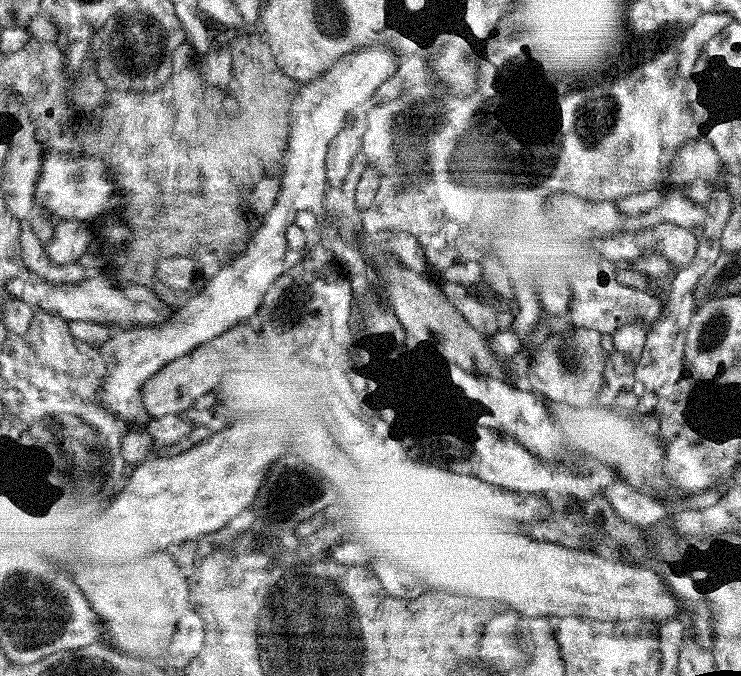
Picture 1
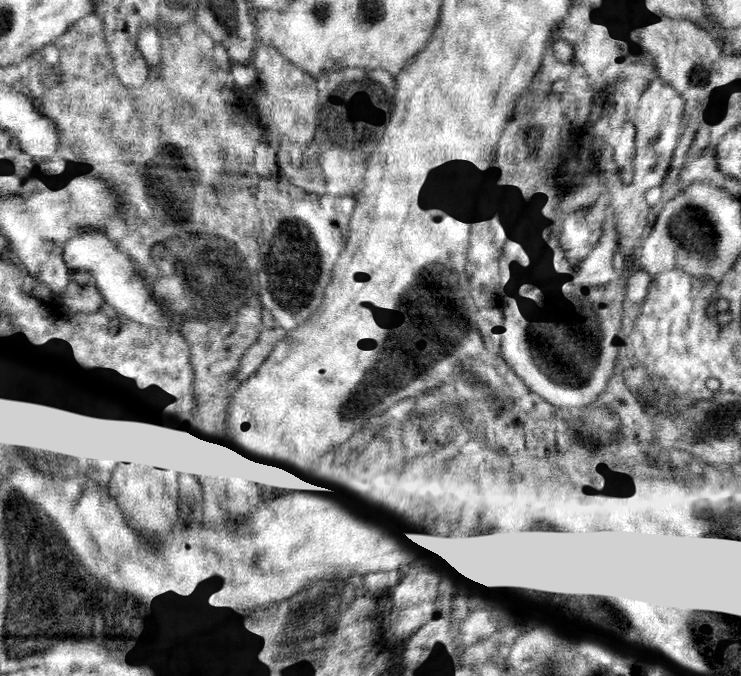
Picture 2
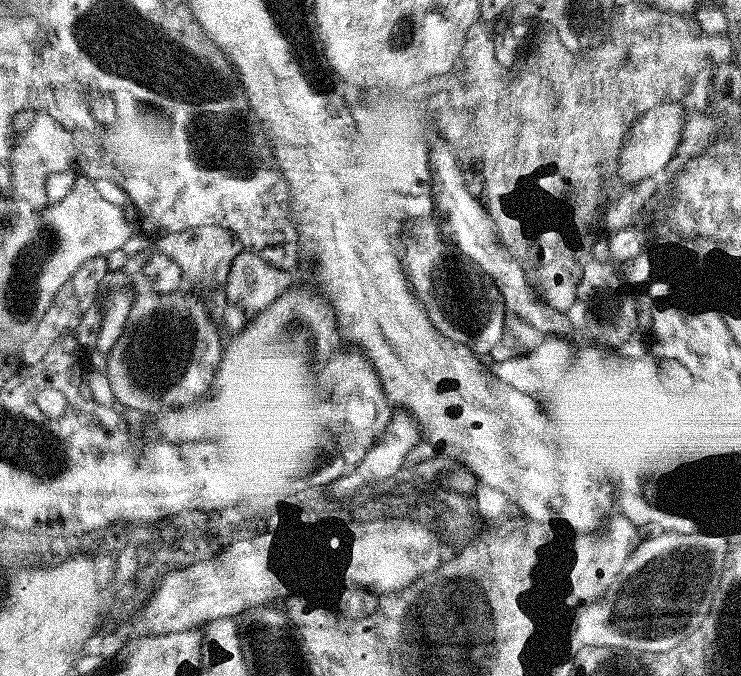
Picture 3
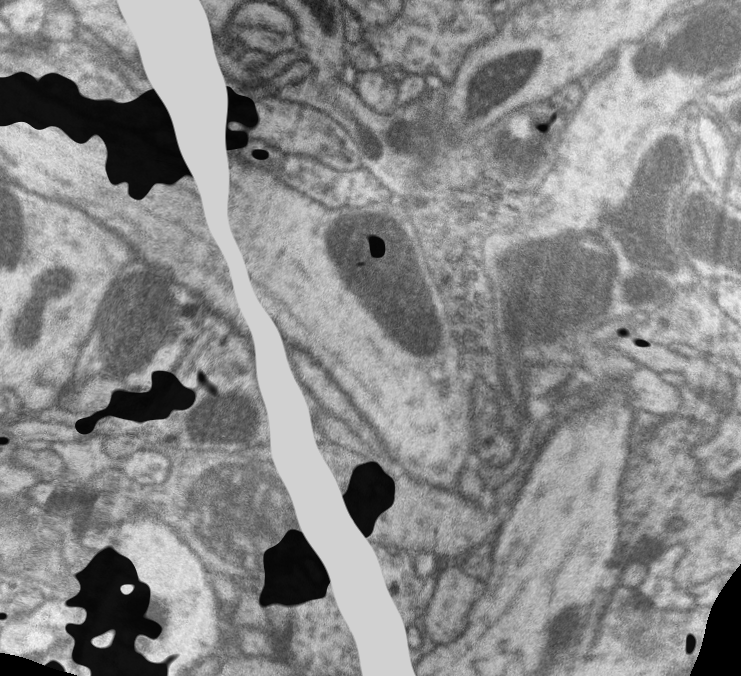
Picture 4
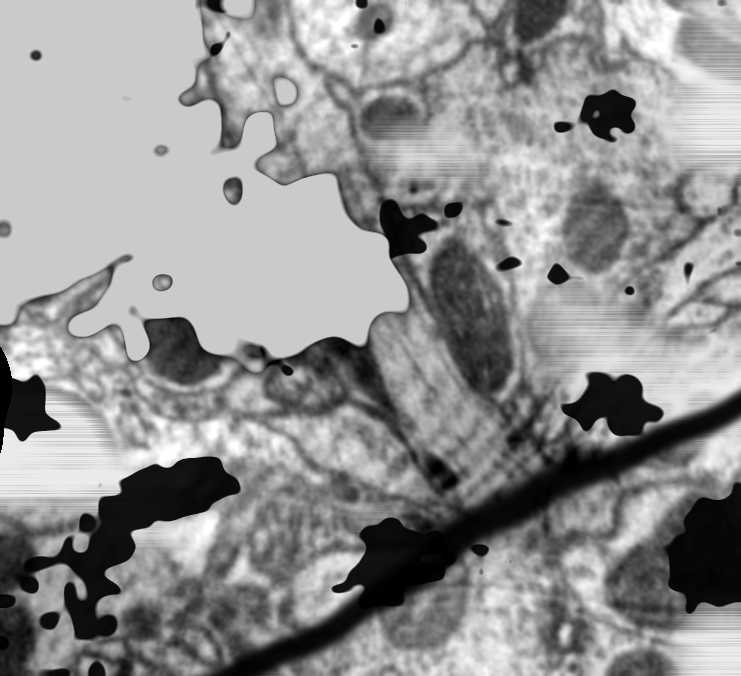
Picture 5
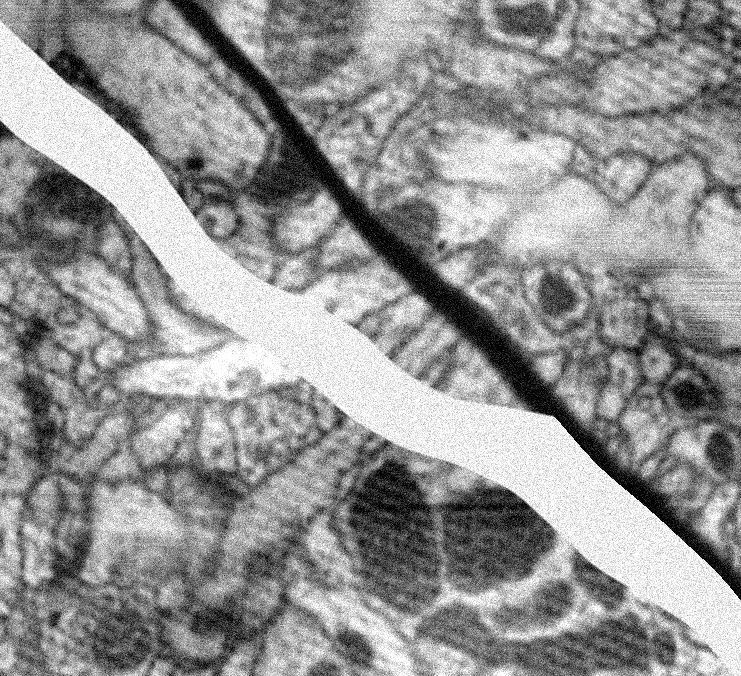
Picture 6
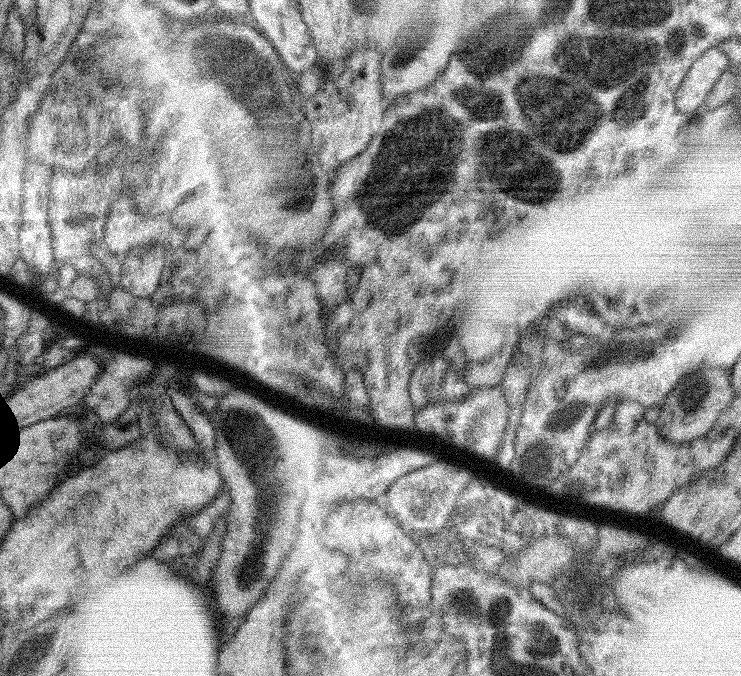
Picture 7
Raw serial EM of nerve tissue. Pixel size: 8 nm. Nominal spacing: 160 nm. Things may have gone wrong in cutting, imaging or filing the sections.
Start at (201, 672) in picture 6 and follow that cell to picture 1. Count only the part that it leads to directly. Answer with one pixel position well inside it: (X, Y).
(211, 1)

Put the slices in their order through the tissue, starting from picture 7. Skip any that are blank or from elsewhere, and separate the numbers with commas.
7, 6, 1, 3, 5, 2, 4

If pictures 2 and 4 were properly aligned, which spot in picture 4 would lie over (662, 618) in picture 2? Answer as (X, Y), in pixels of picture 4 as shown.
(683, 98)

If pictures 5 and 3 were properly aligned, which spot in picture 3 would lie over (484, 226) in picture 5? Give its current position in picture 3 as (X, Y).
(479, 217)

